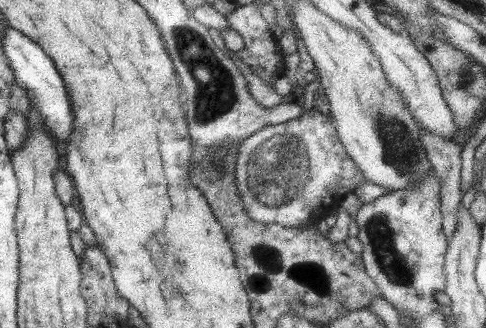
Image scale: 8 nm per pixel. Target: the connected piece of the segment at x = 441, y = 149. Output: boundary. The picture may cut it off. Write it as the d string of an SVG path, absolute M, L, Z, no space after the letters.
M419 128L419 141L437 176L442 199L442 230L449 242L457 227L457 205L462 197L459 178L462 145L459 141L443 140L425 128Z

